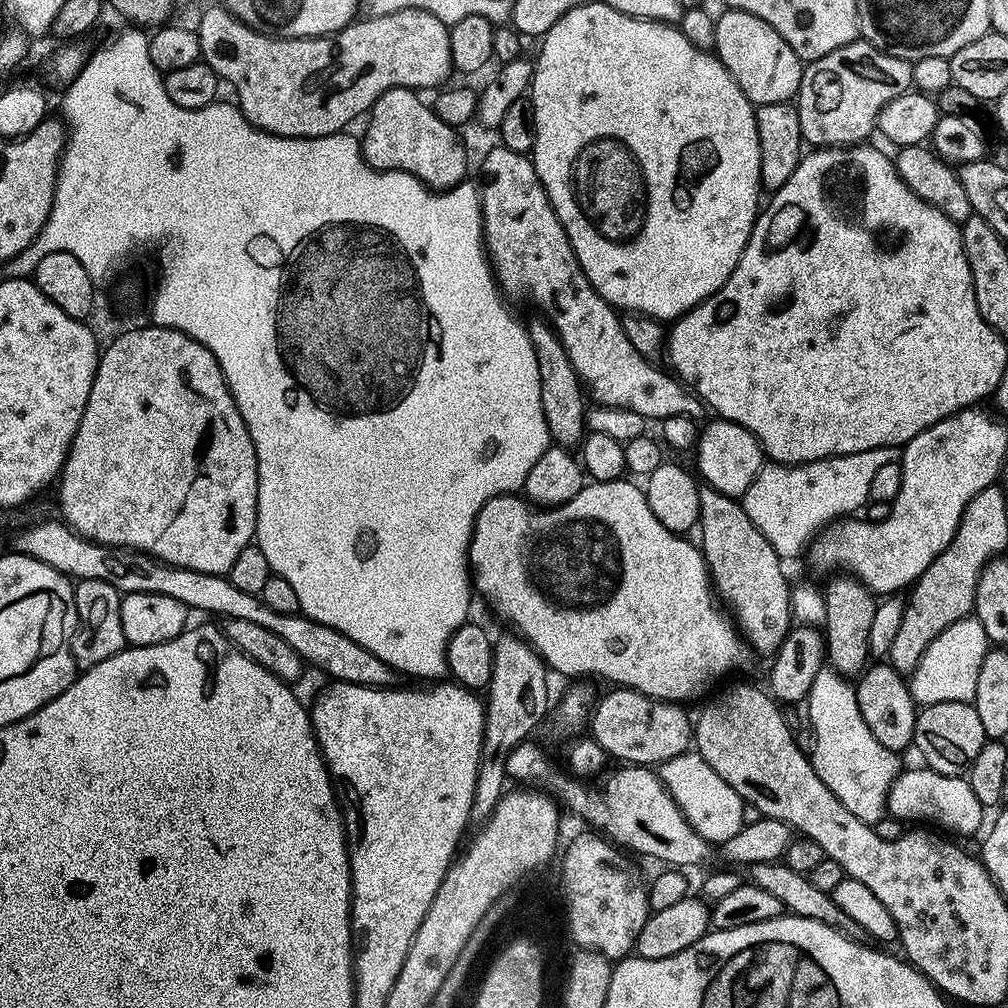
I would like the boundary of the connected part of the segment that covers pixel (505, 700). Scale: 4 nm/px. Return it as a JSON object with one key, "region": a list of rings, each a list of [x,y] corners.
{"region":[[[519,635],[504,636],[495,641],[492,649],[492,677],[486,689],[486,711],[484,714],[484,741],[478,762],[478,774],[472,799],[471,823],[483,826],[492,811],[504,797],[509,777],[506,762],[511,751],[527,741],[540,719],[548,712],[549,669],[544,659]]]}

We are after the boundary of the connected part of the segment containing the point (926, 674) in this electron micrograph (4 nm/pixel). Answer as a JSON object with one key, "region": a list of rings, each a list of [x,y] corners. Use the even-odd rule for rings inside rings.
{"region":[[[975,615],[954,622],[932,639],[932,644],[924,651],[918,666],[910,673],[913,700],[920,706],[938,702],[971,701],[974,686],[978,686],[978,670],[989,647],[987,634],[983,632],[983,626]]]}

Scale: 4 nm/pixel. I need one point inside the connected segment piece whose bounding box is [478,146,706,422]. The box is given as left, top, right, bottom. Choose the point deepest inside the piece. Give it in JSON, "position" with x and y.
{"position":[528,248]}

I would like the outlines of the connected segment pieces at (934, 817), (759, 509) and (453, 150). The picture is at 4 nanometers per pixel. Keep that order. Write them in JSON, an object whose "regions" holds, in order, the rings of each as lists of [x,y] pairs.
{"regions":[[[[927,766],[901,771],[888,792],[887,815],[900,820],[932,822],[946,830],[968,836],[976,833],[986,814],[986,808],[976,798],[965,777],[944,775]]],[[[886,446],[805,464],[768,462],[744,491],[742,505],[750,522],[781,558],[796,556],[799,552],[801,555],[820,529],[834,520],[859,513],[869,502],[870,482],[876,471],[881,466],[897,463],[901,456],[899,447]]],[[[394,87],[380,95],[378,102],[368,113],[370,122],[360,140],[361,152],[364,160],[376,171],[410,173],[411,176],[418,177],[431,191],[448,191],[467,179],[468,154],[458,138],[457,129],[442,122],[435,109],[429,105],[427,107],[419,96],[421,95],[415,89],[404,87]]]]}

